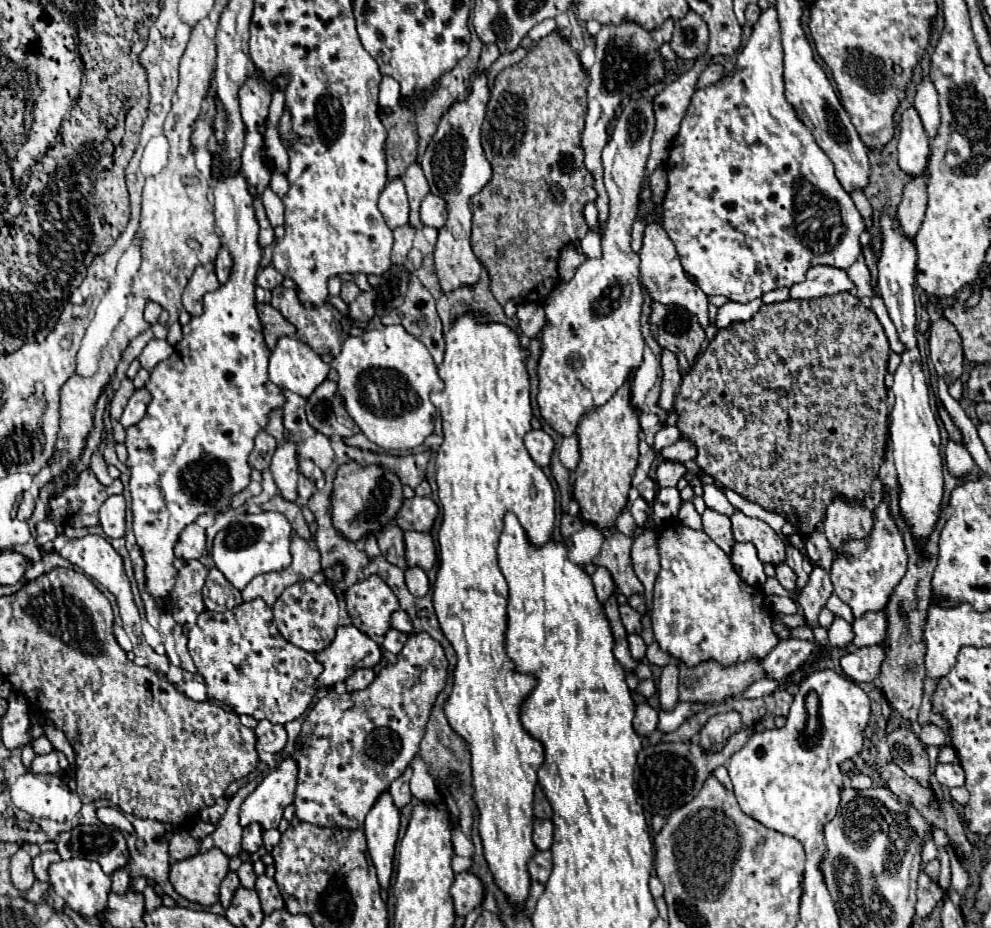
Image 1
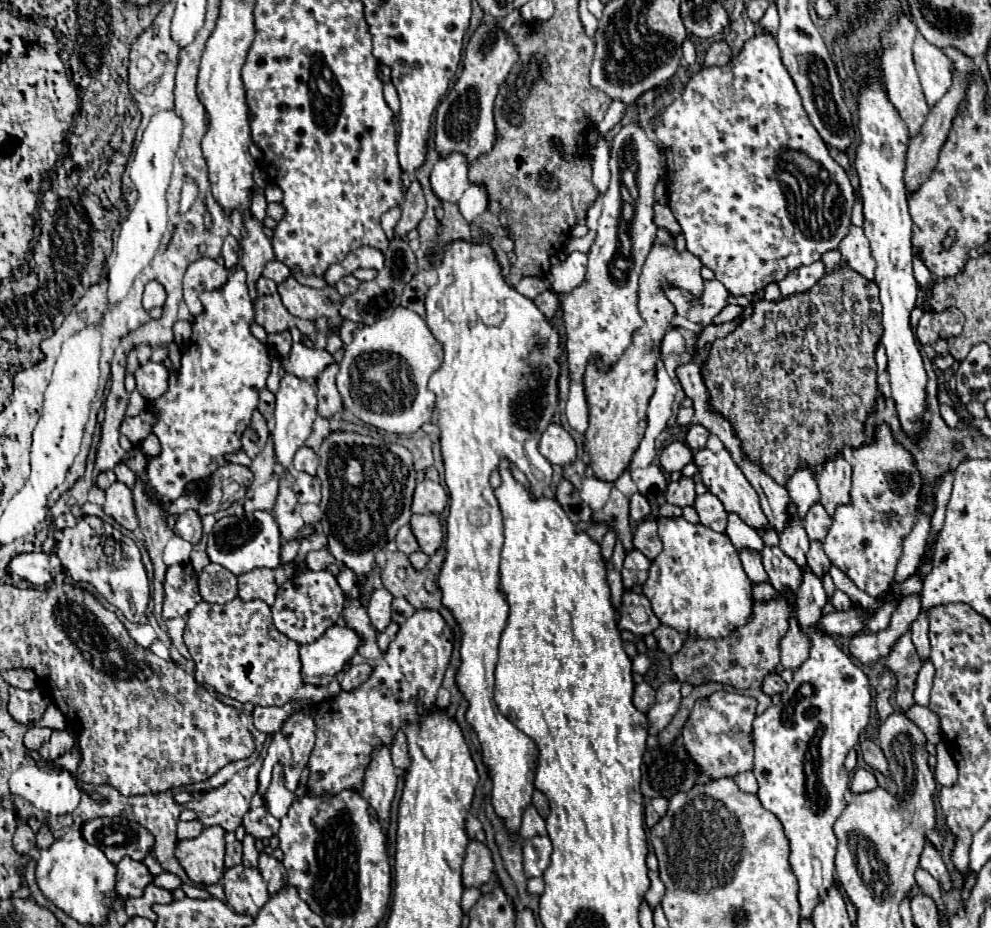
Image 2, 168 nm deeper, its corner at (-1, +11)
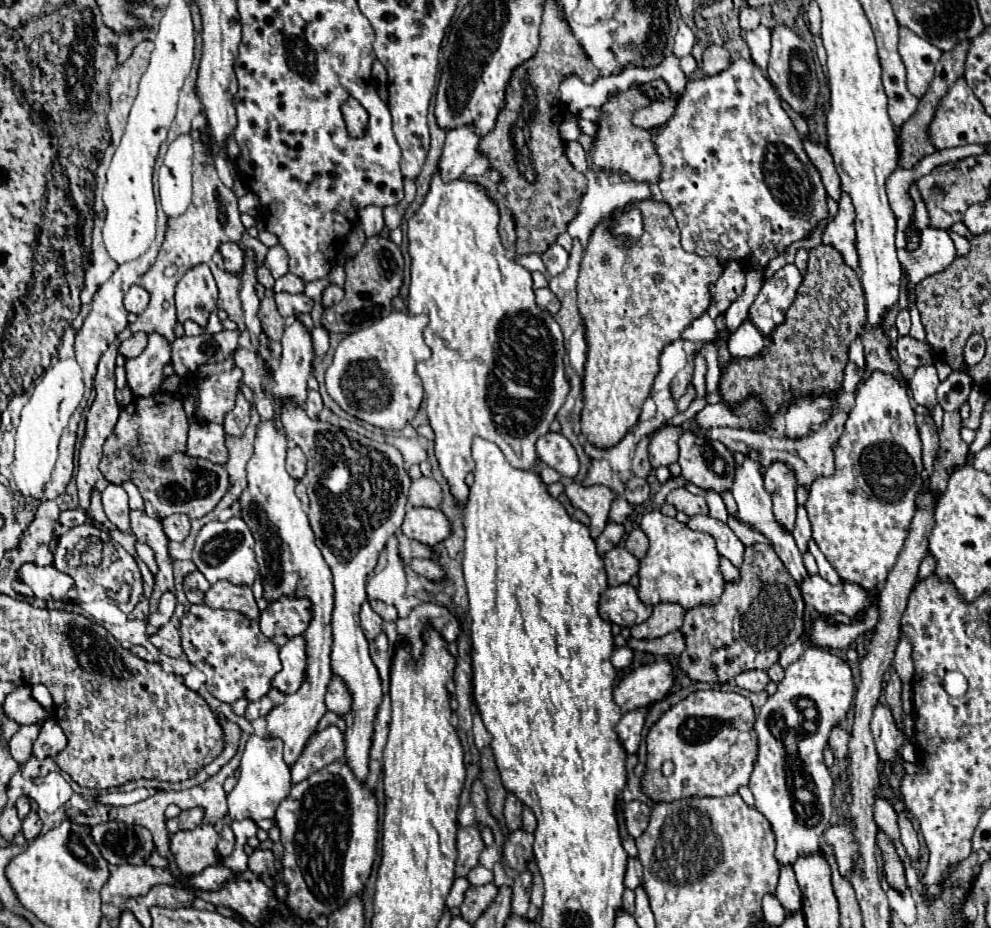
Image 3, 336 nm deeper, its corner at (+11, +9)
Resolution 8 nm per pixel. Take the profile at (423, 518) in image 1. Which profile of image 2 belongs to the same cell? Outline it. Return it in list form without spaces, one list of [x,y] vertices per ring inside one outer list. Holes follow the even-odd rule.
[[[424,480],[414,490],[412,512],[416,514],[440,514],[446,508],[446,492],[440,482]]]

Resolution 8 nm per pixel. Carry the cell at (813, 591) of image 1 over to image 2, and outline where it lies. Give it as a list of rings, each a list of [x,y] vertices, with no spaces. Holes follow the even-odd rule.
[[[812,542],[812,544],[810,544],[810,550],[808,550],[808,554],[806,554],[806,560],[808,560],[808,564],[810,564],[810,572],[814,572],[814,576],[818,576],[820,580],[830,572],[830,566],[832,566],[832,564],[830,564],[828,556],[824,554],[820,542]]]

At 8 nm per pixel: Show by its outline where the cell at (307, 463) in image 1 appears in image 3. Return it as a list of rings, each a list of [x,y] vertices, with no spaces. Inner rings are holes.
[[[296,446],[296,448],[290,448],[288,450],[288,458],[286,458],[286,470],[292,478],[296,480],[302,480],[304,474],[306,474],[306,456],[304,452]]]

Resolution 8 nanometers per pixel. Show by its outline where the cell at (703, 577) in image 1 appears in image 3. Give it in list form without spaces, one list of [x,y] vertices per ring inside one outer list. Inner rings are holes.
[[[660,510],[644,514],[640,528],[650,540],[646,556],[640,560],[640,598],[644,604],[678,602],[684,610],[698,604],[714,604],[724,590],[724,576],[720,572],[720,554],[714,546],[714,538],[690,530],[676,518],[664,516]]]

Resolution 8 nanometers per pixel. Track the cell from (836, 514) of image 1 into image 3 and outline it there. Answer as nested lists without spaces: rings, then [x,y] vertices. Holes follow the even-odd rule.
[[[834,412],[826,424],[818,426],[816,430],[812,430],[808,436],[804,438],[788,438],[788,436],[770,436],[766,432],[754,432],[754,430],[744,430],[744,428],[712,428],[706,432],[708,438],[722,442],[726,448],[730,448],[732,452],[742,452],[758,462],[764,464],[764,468],[768,468],[772,462],[782,460],[786,462],[794,474],[800,486],[810,488],[810,484],[820,478],[820,476],[830,476],[834,474],[834,446],[838,442],[838,438],[842,436],[844,430],[844,422],[846,422],[848,414],[846,412]]]

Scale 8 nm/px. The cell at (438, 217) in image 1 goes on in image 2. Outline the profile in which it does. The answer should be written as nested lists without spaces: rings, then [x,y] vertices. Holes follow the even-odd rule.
[[[452,154],[446,160],[438,160],[430,174],[430,188],[440,202],[456,204],[468,182],[468,162],[462,154]]]

